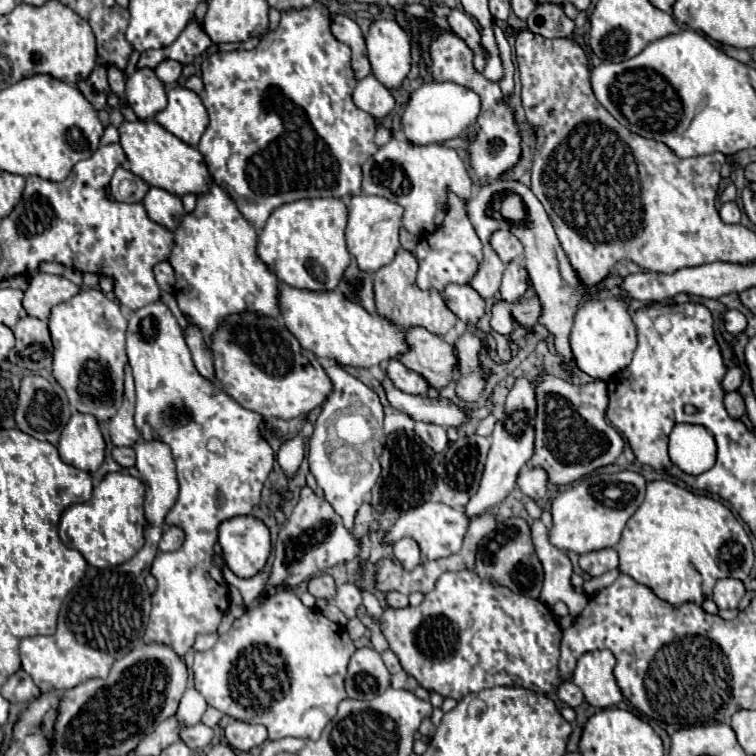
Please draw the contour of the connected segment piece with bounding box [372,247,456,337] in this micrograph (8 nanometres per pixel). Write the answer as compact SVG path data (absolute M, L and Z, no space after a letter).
M400 247L396 251L394 261L388 263L386 267L378 269L372 275L372 279L374 279L374 293L376 293L376 309L378 309L380 315L388 317L398 327L424 327L430 333L444 337L454 327L456 315L446 307L446 303L442 301L438 291L434 291L434 297L432 297L430 293L420 291L416 287L416 279L414 279L416 271L418 271L416 257L410 251Z

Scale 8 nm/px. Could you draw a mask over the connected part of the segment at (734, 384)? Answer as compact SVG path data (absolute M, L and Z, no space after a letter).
M732 367L732 369L724 375L724 379L722 379L722 389L724 389L724 393L736 391L736 389L740 387L740 383L742 383L742 369L740 369L740 367Z

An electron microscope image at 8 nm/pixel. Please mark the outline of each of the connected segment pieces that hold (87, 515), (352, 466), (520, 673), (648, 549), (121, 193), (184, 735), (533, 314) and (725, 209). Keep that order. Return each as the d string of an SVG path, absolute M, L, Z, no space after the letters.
M108 473L98 487L94 487L90 501L72 505L62 513L60 539L64 545L82 553L92 567L112 567L132 559L144 545L144 525L148 525L142 503L146 489L140 479L128 473Z
M340 365L326 367L326 373L334 383L334 391L322 405L322 413L314 423L308 445L308 463L310 473L316 477L318 487L324 491L332 509L342 517L344 527L354 531L356 511L368 501L370 489L380 475L378 457L382 453L382 443L378 439L386 439L382 429L384 409L378 395Z
M474 571L444 573L436 589L426 593L424 603L418 607L394 609L386 607L380 617L380 629L402 663L402 669L418 681L420 687L440 693L442 697L452 697L460 701L468 693L478 693L488 687L508 685L524 687L536 693L556 693L560 687L558 677L558 649L562 639L562 629L554 619L548 605L528 595L516 595L508 587L494 585L488 579L480 579Z
M652 481L646 487L646 497L638 511L630 517L620 543L616 545L616 551L620 555L620 571L636 579L640 585L646 585L658 595L660 599L668 601L674 607L680 607L684 603L696 603L700 605L704 599L712 595L712 587L718 579L732 577L732 579L748 579L754 569L754 551L752 543L744 531L744 527L738 523L738 519L732 515L732 511L722 505L720 501L692 493L684 487L678 487L670 481Z
M118 167L112 175L108 197L112 201L120 201L120 203L138 203L144 199L148 189L150 187L140 177L136 177L132 171Z
M198 723L194 727L184 727L180 733L180 739L190 747L190 749L204 749L212 741L214 731L206 727L204 723Z
M528 289L528 291L524 293L524 297L520 297L520 299L512 305L510 313L512 313L512 319L514 319L516 323L520 323L522 327L534 325L534 323L538 321L538 313L540 313L540 303L538 303L538 297L534 295L534 291Z
M724 203L720 207L720 217L724 223L740 223L740 209L736 203Z

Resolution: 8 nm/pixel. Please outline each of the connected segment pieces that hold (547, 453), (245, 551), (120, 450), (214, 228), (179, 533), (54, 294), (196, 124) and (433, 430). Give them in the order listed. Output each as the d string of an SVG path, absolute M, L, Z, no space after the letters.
M548 373L538 375L536 383L536 449L530 467L542 467L548 471L548 479L554 485L568 485L576 479L592 473L598 467L610 465L622 453L624 441L620 433L606 423L608 389L604 381L592 381L588 385L572 385Z
M234 517L220 525L218 541L222 545L222 557L234 575L250 579L258 575L272 551L268 527L252 517Z
M114 447L112 450L112 457L124 468L135 465L136 455L132 447Z
M212 185L206 195L198 195L196 209L182 219L174 231L174 247L168 263L176 273L174 293L188 323L200 327L204 341L212 343L212 331L228 315L256 311L256 315L280 317L278 279L256 255L256 229L242 217L236 203L224 189Z
M168 527L160 539L160 551L176 551L184 543L184 531L180 527Z
M38 273L30 279L28 289L24 291L24 309L30 317L48 321L50 309L62 301L68 301L78 291L80 287L76 287L72 281L64 277Z
M176 87L168 91L168 105L164 111L156 113L154 121L184 143L196 147L208 127L208 113L194 91Z
M416 423L416 435L422 437L422 441L432 447L436 453L444 451L448 445L448 437L446 437L446 429L438 427L438 425L430 425L430 423Z

